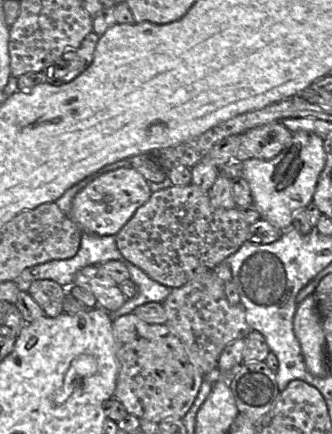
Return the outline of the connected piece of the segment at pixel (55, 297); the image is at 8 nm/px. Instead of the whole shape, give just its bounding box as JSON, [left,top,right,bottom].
[24,279,68,317]

